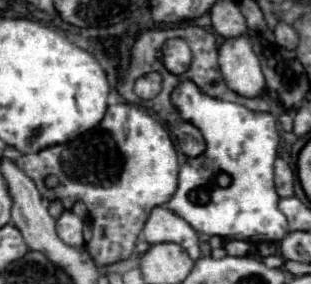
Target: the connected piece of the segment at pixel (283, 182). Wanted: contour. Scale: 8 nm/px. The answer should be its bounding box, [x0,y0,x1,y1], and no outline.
[275,158,295,196]

